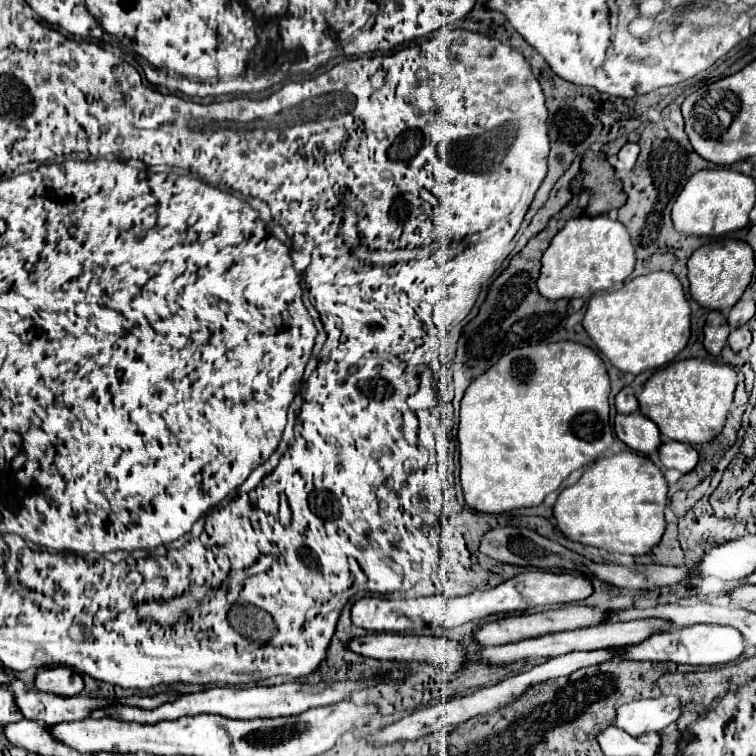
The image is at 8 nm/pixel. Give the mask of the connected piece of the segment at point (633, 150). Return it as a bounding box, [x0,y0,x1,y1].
[615,143,639,173]

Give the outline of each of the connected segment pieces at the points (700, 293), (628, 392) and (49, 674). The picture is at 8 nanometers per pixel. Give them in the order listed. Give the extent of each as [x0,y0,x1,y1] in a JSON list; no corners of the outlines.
[[689,239,753,309],[615,385,639,413],[35,667,83,697]]

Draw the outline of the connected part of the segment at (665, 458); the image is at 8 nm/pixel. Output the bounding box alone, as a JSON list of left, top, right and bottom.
[659,441,697,473]

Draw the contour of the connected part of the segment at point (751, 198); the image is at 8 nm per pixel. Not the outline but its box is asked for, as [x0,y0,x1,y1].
[673,169,755,237]

